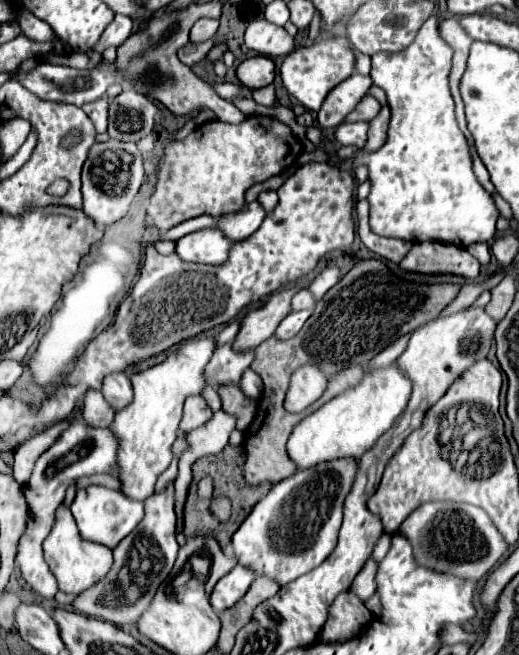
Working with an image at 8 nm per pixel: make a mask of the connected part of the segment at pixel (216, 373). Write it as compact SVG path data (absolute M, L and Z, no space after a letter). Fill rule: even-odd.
M232 342L220 346L214 352L210 364L206 366L208 384L220 386L220 384L240 382L242 374L250 368L250 364L254 362L254 358L256 358L256 350L254 348L238 352L238 350L234 350Z

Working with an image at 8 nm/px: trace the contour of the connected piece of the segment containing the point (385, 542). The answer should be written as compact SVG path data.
M382 534L382 538L376 542L376 546L374 546L370 558L372 558L372 560L382 560L382 556L386 556L388 548L390 548L390 536Z

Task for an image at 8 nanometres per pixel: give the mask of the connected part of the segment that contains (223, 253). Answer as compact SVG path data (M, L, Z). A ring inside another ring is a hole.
M206 228L176 240L176 254L184 262L220 266L228 260L234 244L236 240L218 232L218 228Z

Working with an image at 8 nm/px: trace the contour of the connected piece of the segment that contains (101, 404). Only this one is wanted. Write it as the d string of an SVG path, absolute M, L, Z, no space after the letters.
M100 390L86 392L82 418L88 424L94 424L94 426L110 426L112 420L114 420L114 414L116 414L114 408L106 402L106 398L104 398L104 394Z

